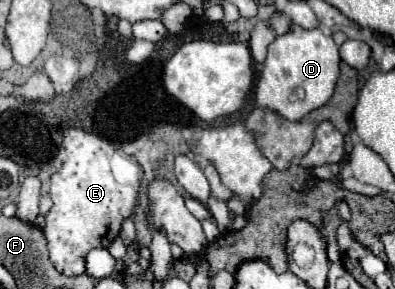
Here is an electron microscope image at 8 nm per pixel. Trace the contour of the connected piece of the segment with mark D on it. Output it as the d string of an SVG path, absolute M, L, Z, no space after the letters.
M295 26L291 32L277 36L269 46L265 68L253 92L253 106L271 110L291 122L301 120L333 96L339 78L339 62L339 46L327 32L321 28L303 30Z

